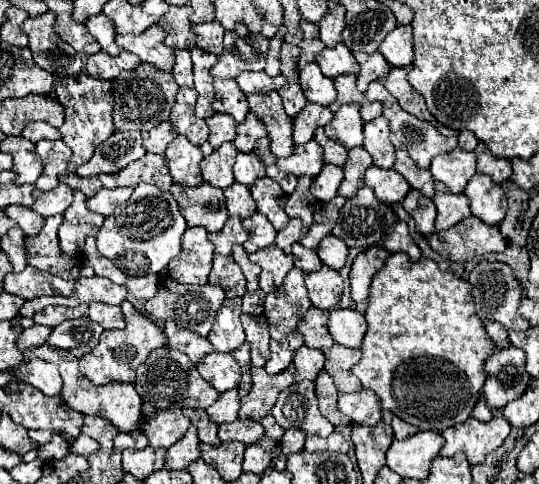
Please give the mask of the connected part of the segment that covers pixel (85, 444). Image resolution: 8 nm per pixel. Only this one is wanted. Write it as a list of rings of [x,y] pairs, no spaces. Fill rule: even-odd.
[[[79,434],[75,440],[71,440],[71,436],[67,436],[65,440],[71,444],[71,450],[73,450],[75,454],[87,456],[87,454],[93,454],[93,452],[97,450],[97,442],[95,442],[93,438],[85,436],[85,434]]]

